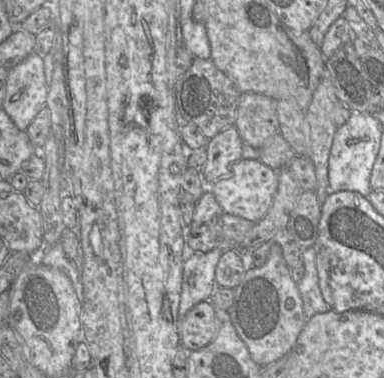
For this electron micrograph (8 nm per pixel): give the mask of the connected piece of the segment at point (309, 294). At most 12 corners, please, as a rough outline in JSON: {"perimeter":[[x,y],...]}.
{"perimeter":[[313,247],[302,249],[297,283],[306,318],[331,307],[319,288]]}

